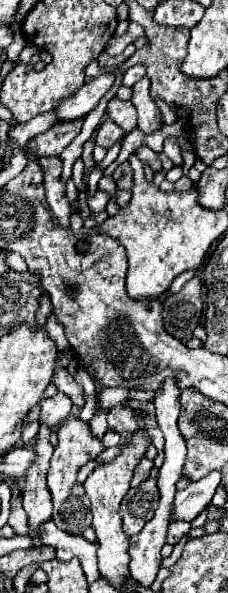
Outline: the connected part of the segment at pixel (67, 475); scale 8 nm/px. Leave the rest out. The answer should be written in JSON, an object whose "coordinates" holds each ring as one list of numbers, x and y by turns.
{"coordinates":[[69,416,65,422,61,422,57,436,59,442,55,444,49,474,47,474,47,486,53,496,53,522,69,534,81,534,85,526,91,526,91,510,83,486,75,482,75,474,83,464,93,460,105,446,103,440,91,432,89,422,83,422,77,416]]}

